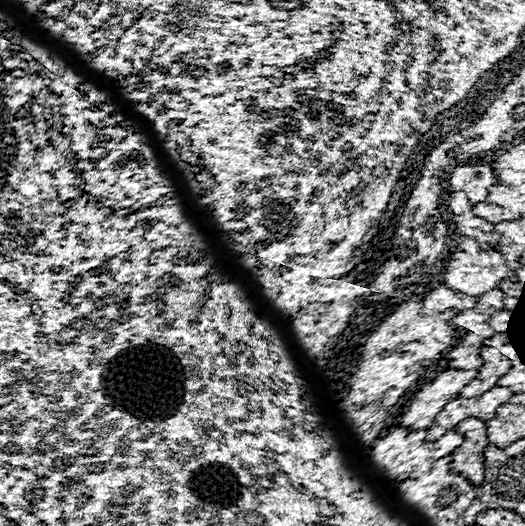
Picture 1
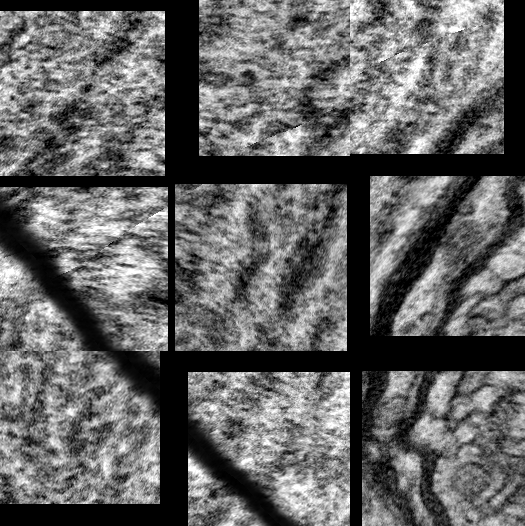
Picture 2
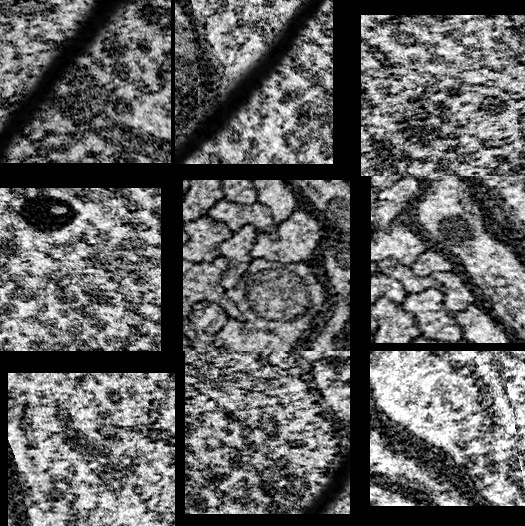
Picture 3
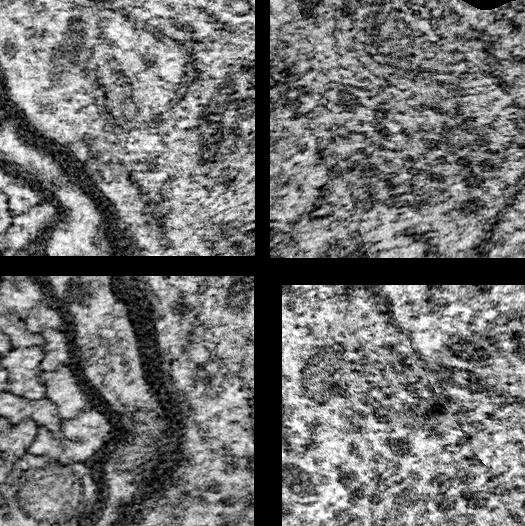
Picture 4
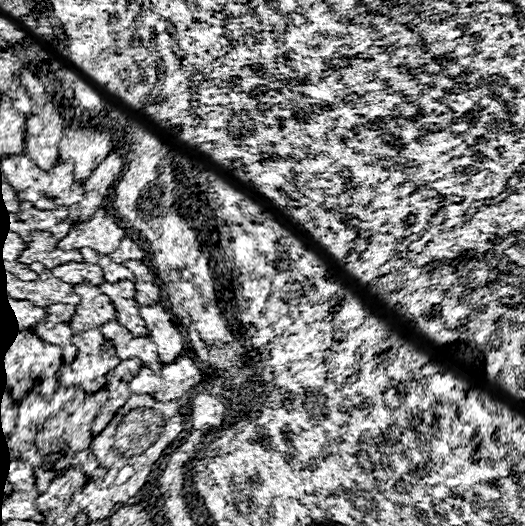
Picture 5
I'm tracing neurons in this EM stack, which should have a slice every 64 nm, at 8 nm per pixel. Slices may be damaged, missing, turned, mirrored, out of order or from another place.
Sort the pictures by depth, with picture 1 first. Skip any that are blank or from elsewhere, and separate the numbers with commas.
1, 2, 5, 3, 4

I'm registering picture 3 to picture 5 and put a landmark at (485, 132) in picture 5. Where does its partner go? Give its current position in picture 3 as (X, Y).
(283, 505)

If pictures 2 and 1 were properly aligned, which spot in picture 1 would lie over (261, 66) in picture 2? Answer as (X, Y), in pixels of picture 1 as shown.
(239, 54)

